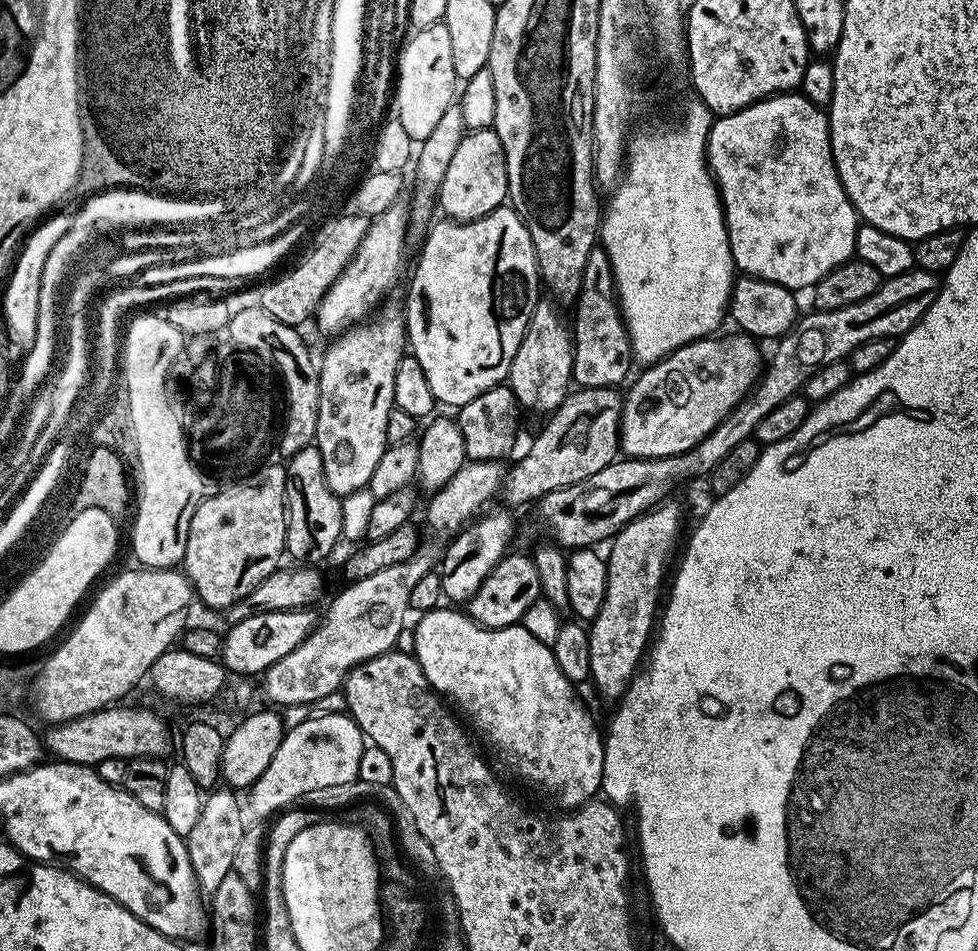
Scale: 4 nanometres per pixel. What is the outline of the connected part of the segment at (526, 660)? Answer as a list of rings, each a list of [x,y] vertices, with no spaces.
[[[441,606],[432,609],[431,612],[423,613],[417,619],[420,621],[416,624],[416,649],[414,649],[414,655],[426,674],[428,685],[436,689],[441,697],[447,698],[449,701],[452,699],[464,711],[465,718],[488,739],[488,744],[496,751],[497,758],[518,779],[525,780],[528,784],[537,784],[560,807],[557,809],[575,810],[589,803],[601,791],[604,782],[604,742],[602,732],[601,729],[600,732],[596,729],[596,724],[592,721],[591,714],[584,709],[583,702],[576,697],[577,689],[566,678],[566,674],[562,674],[562,670],[558,670],[558,662],[554,662],[554,654],[551,647],[540,642],[530,630],[524,628],[523,623],[512,624],[509,628],[482,628],[480,625],[475,624],[471,616],[463,611],[460,612],[455,612],[454,609],[447,608],[447,606]]]

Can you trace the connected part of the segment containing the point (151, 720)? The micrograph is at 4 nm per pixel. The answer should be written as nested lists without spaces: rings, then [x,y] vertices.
[[[124,706],[99,708],[97,712],[91,712],[73,720],[64,720],[61,724],[52,724],[49,732],[43,733],[43,747],[49,753],[52,751],[57,761],[89,766],[111,759],[127,762],[141,756],[167,757],[167,726],[146,708],[120,707]]]

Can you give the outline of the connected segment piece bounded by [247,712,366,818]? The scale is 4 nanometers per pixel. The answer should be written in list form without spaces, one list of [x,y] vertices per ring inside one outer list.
[[[344,712],[312,714],[301,725],[287,729],[274,754],[270,766],[262,770],[247,793],[253,817],[269,818],[287,804],[303,801],[310,790],[322,786],[346,786],[346,782],[360,779],[358,762],[366,747],[366,737],[351,716]]]

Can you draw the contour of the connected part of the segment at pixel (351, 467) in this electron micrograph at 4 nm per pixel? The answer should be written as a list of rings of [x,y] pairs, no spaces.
[[[387,304],[374,318],[341,332],[318,360],[320,397],[314,443],[322,454],[326,486],[341,498],[367,488],[378,458],[389,445],[386,426],[394,407],[394,374],[406,354],[406,316],[401,305]]]

